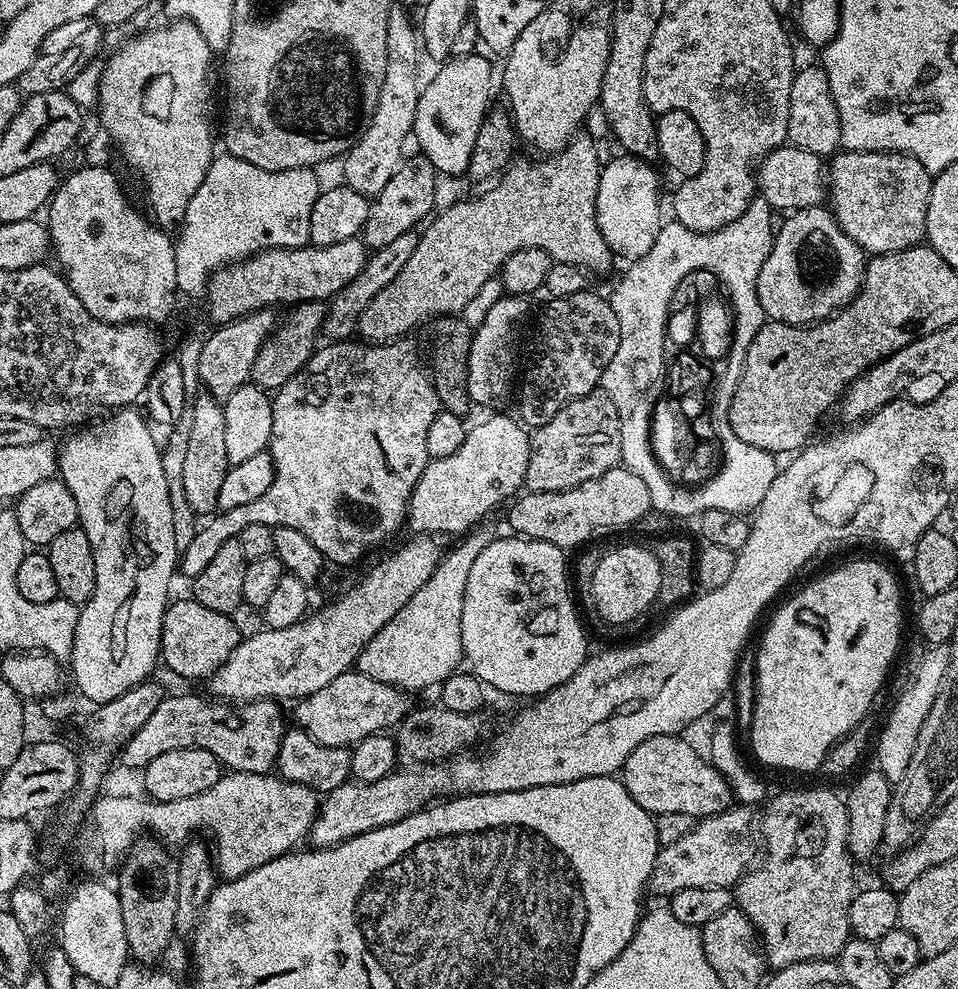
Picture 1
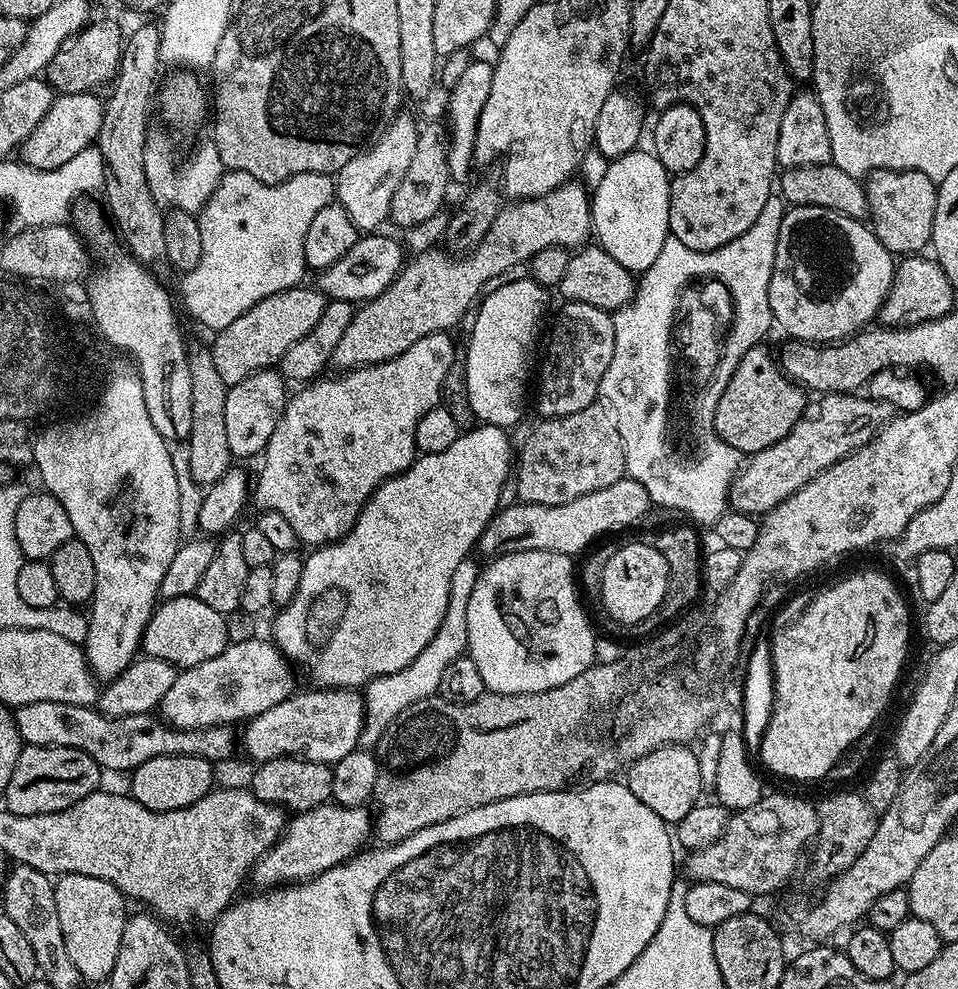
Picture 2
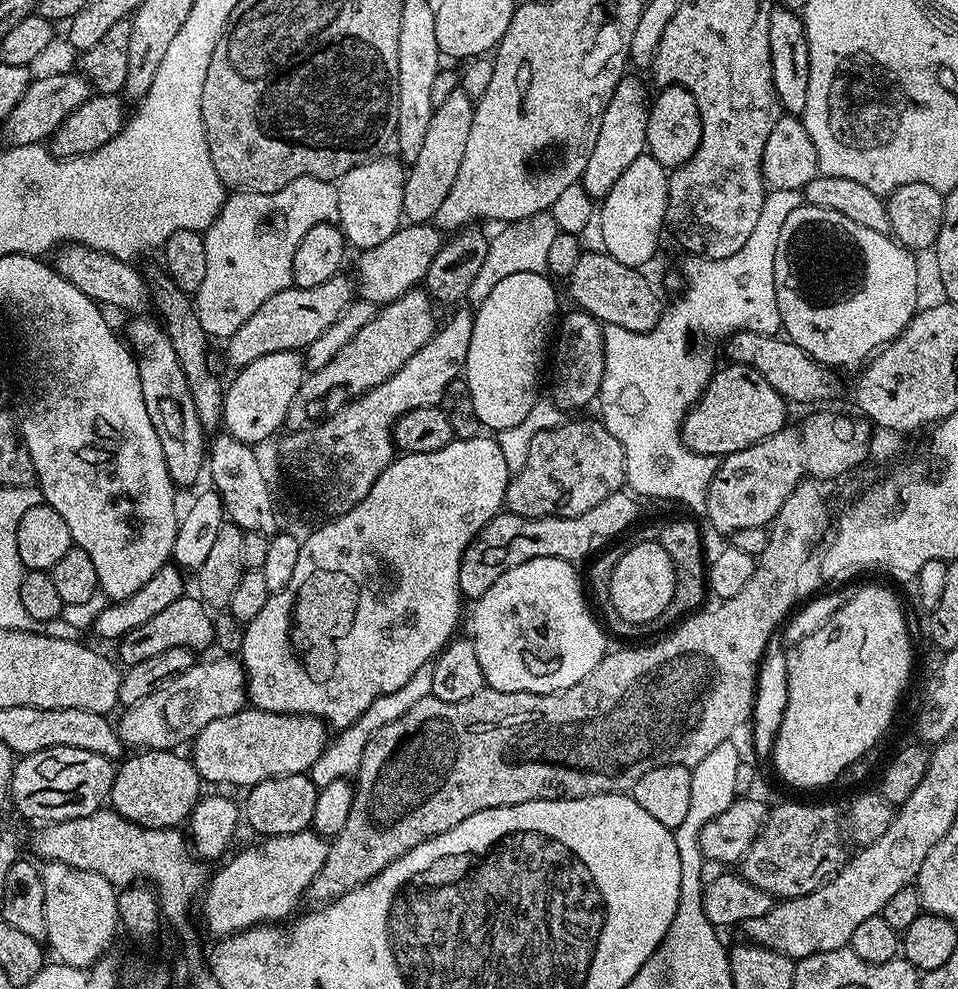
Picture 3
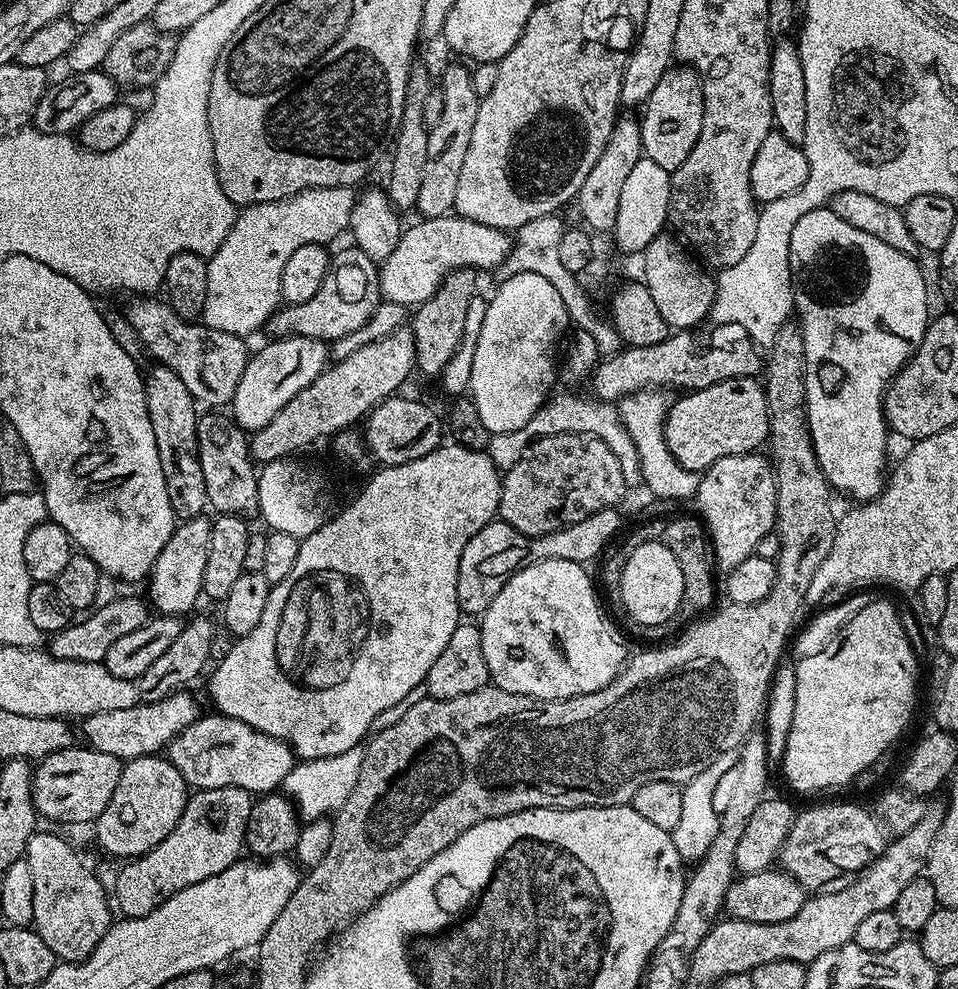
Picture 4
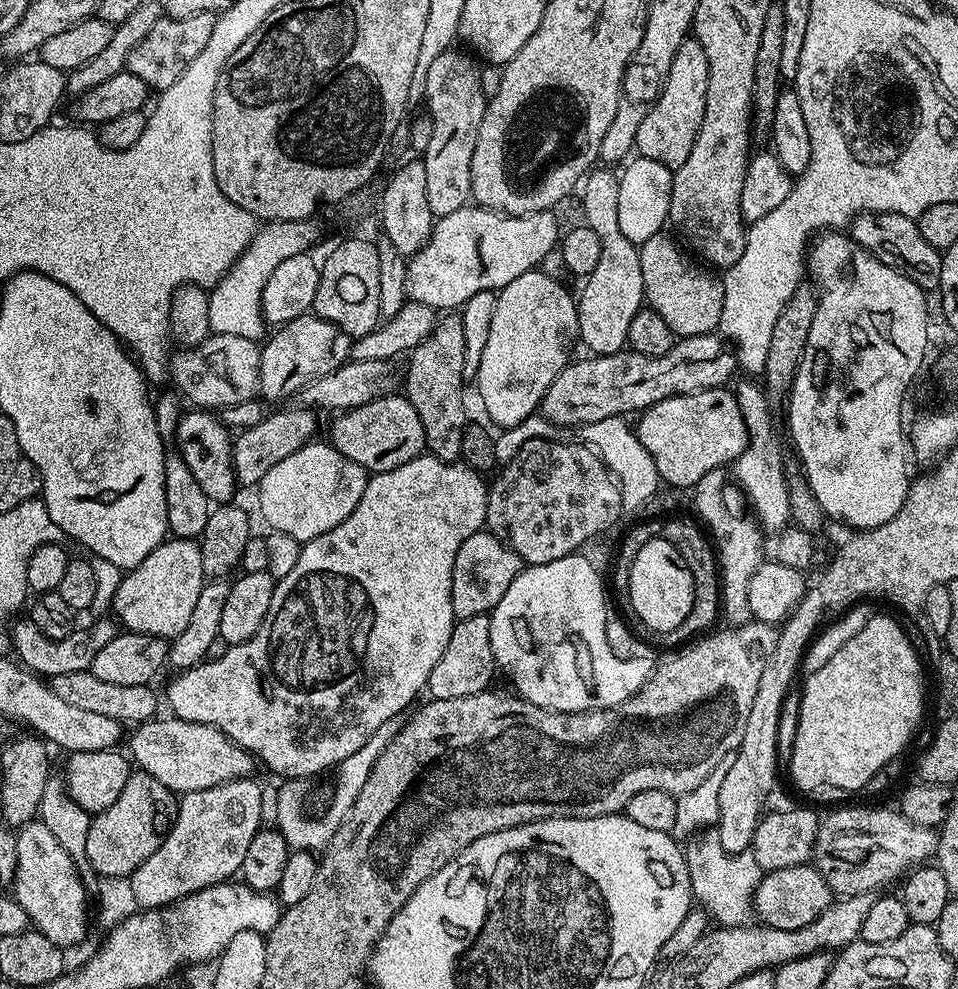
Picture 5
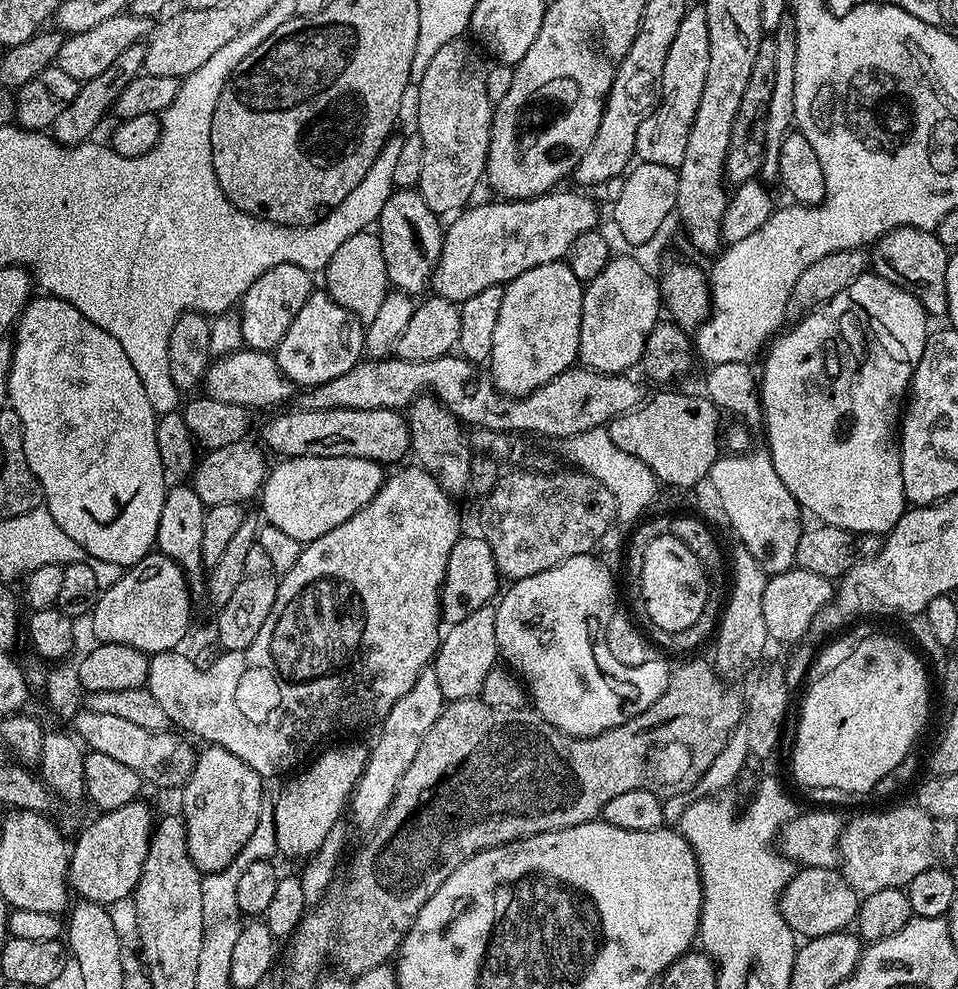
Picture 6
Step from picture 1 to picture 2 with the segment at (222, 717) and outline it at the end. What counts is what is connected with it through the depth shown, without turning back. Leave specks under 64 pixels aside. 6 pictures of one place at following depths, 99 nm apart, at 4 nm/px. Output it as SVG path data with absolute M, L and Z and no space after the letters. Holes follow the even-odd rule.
M30 702L14 712L16 726L25 745L73 748L94 758L105 773L132 773L142 762L163 756L201 756L204 760L228 760L238 748L235 727L219 724L209 728L173 728L155 715L126 717L104 716L92 706L74 706L70 702Z

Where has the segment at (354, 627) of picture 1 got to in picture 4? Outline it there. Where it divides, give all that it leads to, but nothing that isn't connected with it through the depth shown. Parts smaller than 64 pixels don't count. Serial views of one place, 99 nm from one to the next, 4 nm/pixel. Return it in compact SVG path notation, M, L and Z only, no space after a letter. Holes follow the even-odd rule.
M181 690L153 704L141 702L130 706L130 710L106 710L102 714L83 717L87 747L96 748L102 754L114 754L114 758L121 762L139 756L151 756L167 749L175 736L182 734L186 726L193 724L202 715L199 702L190 693Z

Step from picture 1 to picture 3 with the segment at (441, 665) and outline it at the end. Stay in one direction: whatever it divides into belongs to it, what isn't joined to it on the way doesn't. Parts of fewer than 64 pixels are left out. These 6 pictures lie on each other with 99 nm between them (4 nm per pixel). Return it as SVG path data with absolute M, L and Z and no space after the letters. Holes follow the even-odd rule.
M432 664L422 666L422 670L415 672L410 678L410 682L406 682L406 686L394 690L394 694L382 694L349 728L339 729L337 736L340 737L337 740L335 737L325 747L323 754L318 758L318 762L314 762L314 766L310 770L310 775L313 782L316 783L317 789L330 786L330 782L355 777L362 762L362 754L366 750L370 738L374 738L374 734L378 730L382 730L382 726L402 718L402 714L406 714L406 710L410 710L410 706L414 706L414 702L422 702L422 698L431 696L433 682L434 670Z

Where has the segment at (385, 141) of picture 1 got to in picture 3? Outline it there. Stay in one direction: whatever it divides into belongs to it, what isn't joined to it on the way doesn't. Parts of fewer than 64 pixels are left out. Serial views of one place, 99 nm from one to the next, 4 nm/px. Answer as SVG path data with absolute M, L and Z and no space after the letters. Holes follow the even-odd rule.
M377 158L362 166L354 166L336 184L338 194L338 210L336 220L344 234L344 239L356 250L382 246L390 234L394 234L402 226L404 207L404 177L406 168L399 159L384 160Z

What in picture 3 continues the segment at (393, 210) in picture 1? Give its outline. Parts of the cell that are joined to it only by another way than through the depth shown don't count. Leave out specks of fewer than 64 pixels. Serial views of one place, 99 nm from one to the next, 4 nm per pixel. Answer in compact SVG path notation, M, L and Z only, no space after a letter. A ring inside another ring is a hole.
M463 87L456 88L454 94L446 98L446 102L433 107L422 150L404 177L403 219L408 224L435 221L438 206L442 206L446 194L450 194L450 186L454 186L454 177L458 175L462 154L466 154L466 137L470 134L473 107L473 97L469 96Z

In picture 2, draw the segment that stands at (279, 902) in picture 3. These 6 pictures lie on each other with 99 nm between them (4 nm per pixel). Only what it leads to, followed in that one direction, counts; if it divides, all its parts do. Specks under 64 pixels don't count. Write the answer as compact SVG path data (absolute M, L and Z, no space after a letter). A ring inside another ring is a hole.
M329 802L311 808L305 812L295 813L287 821L283 834L277 840L273 848L266 854L262 854L262 858L255 864L250 873L251 883L256 883L260 890L271 890L277 886L292 886L297 882L312 880L318 874L322 874L326 870L330 870L334 866L343 864L346 860L351 860L353 856L361 851L362 845L374 830L374 816L367 807L351 808L350 806L342 806L335 802Z

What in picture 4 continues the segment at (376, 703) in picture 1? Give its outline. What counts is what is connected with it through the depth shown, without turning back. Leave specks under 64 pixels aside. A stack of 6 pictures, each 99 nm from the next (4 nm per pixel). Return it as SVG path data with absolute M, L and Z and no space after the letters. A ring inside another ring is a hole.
M219 714L201 715L182 734L172 739L166 759L177 768L193 789L241 788L253 794L272 794L283 785L294 763L292 745Z

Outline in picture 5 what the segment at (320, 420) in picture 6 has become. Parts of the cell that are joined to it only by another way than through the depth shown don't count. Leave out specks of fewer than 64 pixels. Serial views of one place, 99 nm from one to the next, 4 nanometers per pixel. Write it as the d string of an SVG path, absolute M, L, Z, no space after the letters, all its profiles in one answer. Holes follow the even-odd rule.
M385 394L376 400L366 402L357 408L350 408L335 417L327 439L333 448L337 448L350 462L358 462L369 474L394 470L414 458L418 458L426 448L426 430L422 430L422 418L418 418L418 410L408 401L404 394Z

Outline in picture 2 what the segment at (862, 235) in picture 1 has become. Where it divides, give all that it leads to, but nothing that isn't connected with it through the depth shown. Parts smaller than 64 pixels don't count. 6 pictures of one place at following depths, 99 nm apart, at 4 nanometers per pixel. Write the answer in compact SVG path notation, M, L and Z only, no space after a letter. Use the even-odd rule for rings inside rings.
M882 168L867 177L864 190L868 195L870 227L888 252L920 254L931 245L937 187L937 181L914 170L891 172Z

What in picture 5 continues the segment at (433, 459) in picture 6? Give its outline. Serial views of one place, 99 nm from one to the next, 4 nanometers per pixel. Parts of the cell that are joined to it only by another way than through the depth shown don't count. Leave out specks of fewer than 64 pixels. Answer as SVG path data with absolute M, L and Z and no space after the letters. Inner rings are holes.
M444 314L437 319L432 333L407 357L408 377L403 377L402 388L414 410L418 410L418 418L422 418L427 451L439 460L452 462L460 456L463 432L470 424L464 405L464 363L469 351L463 315Z

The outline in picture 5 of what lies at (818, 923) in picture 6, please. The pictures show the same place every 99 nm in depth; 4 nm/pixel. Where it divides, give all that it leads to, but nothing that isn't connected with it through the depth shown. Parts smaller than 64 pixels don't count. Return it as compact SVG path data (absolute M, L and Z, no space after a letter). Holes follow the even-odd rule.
M811 863L786 866L786 870L763 873L756 893L752 895L754 916L761 925L768 925L782 931L802 930L814 922L834 901L826 878Z

